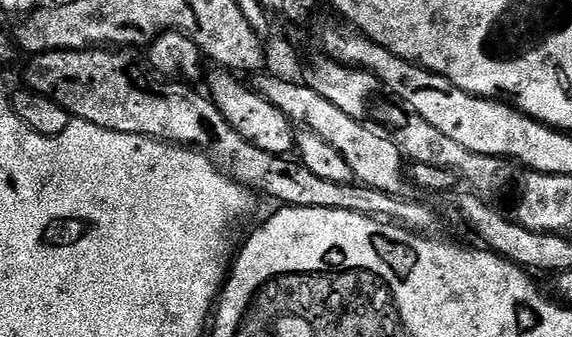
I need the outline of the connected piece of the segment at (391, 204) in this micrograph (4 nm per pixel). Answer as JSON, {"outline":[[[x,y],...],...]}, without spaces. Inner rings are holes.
{"outline":[[[115,46],[44,52],[31,61],[27,87],[33,92],[54,98],[77,120],[122,134],[149,136],[168,144],[183,144],[208,153],[221,172],[249,189],[261,192],[290,208],[318,210],[354,210],[354,214],[375,216],[400,224],[412,232],[435,233],[440,216],[420,200],[404,200],[359,182],[338,184],[318,178],[299,159],[275,156],[258,150],[218,110],[218,106],[199,87],[182,80],[169,80],[152,69],[139,51]]]}

